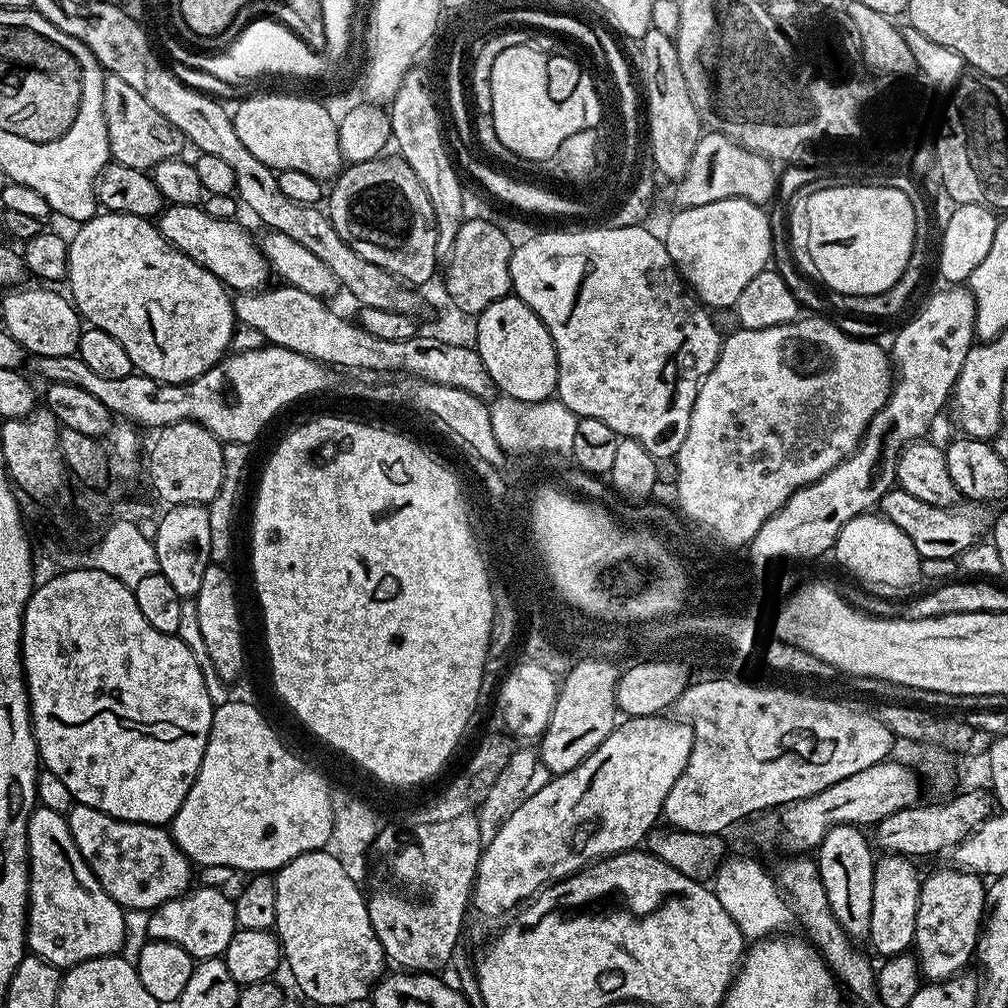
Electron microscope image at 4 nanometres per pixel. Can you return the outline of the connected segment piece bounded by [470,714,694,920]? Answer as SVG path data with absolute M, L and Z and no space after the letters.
M661 714L621 719L590 758L574 766L574 770L553 775L538 794L525 796L524 801L505 817L495 834L483 845L476 882L472 885L470 904L474 912L492 920L510 911L515 904L523 905L549 884L573 876L603 857L635 849L639 845L636 843L640 839L641 843L648 836L657 827L656 819L661 819L666 794L674 790L674 782L678 782L682 770L686 770L686 762L690 762L694 742L694 734L688 724L668 718Z

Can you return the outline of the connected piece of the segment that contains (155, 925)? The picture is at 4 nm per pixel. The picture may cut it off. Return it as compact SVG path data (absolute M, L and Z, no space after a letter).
M195 888L151 909L147 913L147 935L154 940L182 946L193 961L214 960L223 957L226 946L230 946L230 938L234 938L238 930L236 906L231 895L227 896L216 888Z

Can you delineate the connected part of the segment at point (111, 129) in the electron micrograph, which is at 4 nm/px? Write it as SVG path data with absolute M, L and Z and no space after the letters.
M108 74L104 78L104 117L108 131L108 150L111 159L122 166L148 172L160 162L179 157L186 148L184 136L138 90L134 90L122 78Z

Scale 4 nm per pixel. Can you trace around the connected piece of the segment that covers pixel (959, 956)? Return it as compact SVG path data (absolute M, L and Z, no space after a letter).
M949 866L921 879L914 955L925 981L950 980L967 969L964 967L973 959L985 915L986 884L973 872Z

